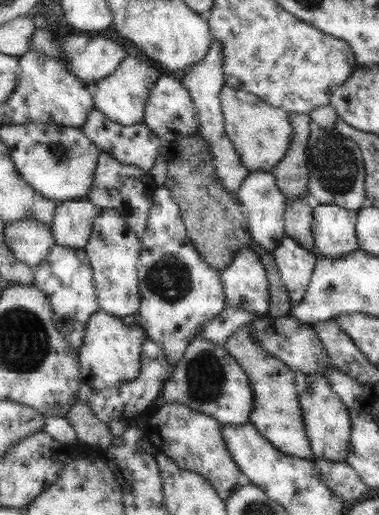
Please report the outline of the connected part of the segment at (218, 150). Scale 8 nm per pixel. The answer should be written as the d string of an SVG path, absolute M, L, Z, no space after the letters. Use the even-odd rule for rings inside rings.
M212 39L210 49L198 63L195 63L190 69L186 70L186 75L181 80L182 85L188 90L190 97L195 105L196 119L198 120L200 137L208 143L209 150L213 155L216 175L225 190L236 193L249 174L247 167L241 162L238 152L234 149L233 144L229 141L224 127L223 111L219 100L220 90L225 84L223 70L223 55L221 55L221 43L217 39Z

